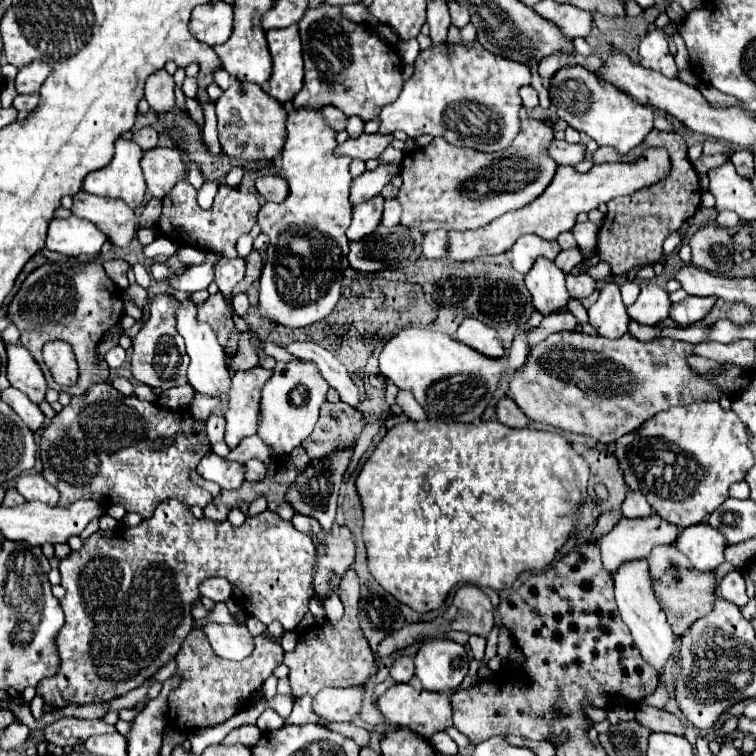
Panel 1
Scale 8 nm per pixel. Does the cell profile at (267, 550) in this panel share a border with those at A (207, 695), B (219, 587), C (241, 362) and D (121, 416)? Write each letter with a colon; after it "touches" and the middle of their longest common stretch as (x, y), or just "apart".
A: touches (184, 640)
B: touches (217, 576)
C: apart
D: touches (164, 500)

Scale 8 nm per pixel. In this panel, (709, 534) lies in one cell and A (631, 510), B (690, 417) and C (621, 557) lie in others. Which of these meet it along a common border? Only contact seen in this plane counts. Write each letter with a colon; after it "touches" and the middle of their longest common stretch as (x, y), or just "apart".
A: apart
B: touches (692, 524)
C: touches (677, 536)

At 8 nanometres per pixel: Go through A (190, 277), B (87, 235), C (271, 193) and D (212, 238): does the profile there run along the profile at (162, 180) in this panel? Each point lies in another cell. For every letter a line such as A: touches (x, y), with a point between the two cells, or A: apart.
A: apart
B: apart
C: apart
D: touches (173, 187)

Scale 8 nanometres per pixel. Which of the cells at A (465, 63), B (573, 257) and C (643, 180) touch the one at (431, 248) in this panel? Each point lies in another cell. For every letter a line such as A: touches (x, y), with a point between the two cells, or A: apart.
A: apart
B: apart
C: touches (446, 243)

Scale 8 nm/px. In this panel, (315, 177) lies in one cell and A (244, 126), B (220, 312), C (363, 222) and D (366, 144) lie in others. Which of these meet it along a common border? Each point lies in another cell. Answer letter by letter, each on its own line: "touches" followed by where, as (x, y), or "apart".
A: touches (285, 137)
B: apart
C: touches (349, 224)
D: touches (341, 155)

